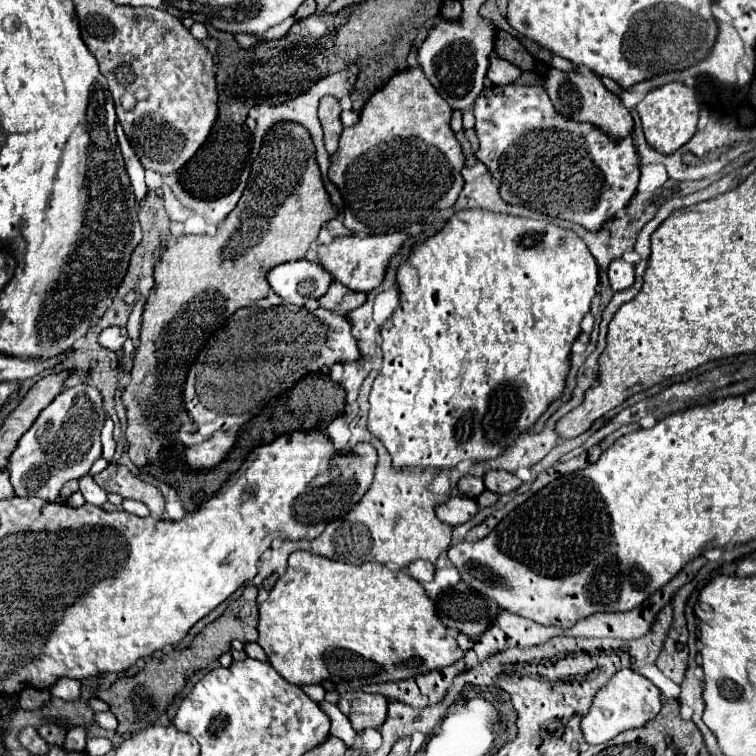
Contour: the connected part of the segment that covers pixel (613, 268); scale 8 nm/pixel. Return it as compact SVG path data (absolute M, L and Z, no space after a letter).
M617 258L609 264L609 282L615 292L627 290L629 286L633 286L633 278L635 278L633 264L625 262L623 258Z

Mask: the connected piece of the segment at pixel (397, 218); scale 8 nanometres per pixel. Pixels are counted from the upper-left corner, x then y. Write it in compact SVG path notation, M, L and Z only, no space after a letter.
M415 66L391 76L389 82L369 98L359 114L359 124L343 130L339 140L339 154L335 154L337 160L331 162L329 178L343 194L343 224L353 234L403 232L421 224L433 210L449 208L455 204L463 188L463 154L455 134L449 128L451 112L451 106L431 86L421 66Z

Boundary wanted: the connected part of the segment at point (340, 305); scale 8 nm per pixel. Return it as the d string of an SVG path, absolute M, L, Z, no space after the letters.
M331 284L329 290L319 298L319 306L331 312L339 312L339 314L347 314L355 308L359 308L361 304L365 304L367 296L363 292L351 292L349 288L343 288L343 284Z

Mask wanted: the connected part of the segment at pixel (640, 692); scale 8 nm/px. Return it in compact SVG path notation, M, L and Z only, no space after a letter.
M619 670L593 698L589 712L581 720L581 732L589 744L603 744L623 730L639 728L653 720L661 708L661 692L635 670Z

